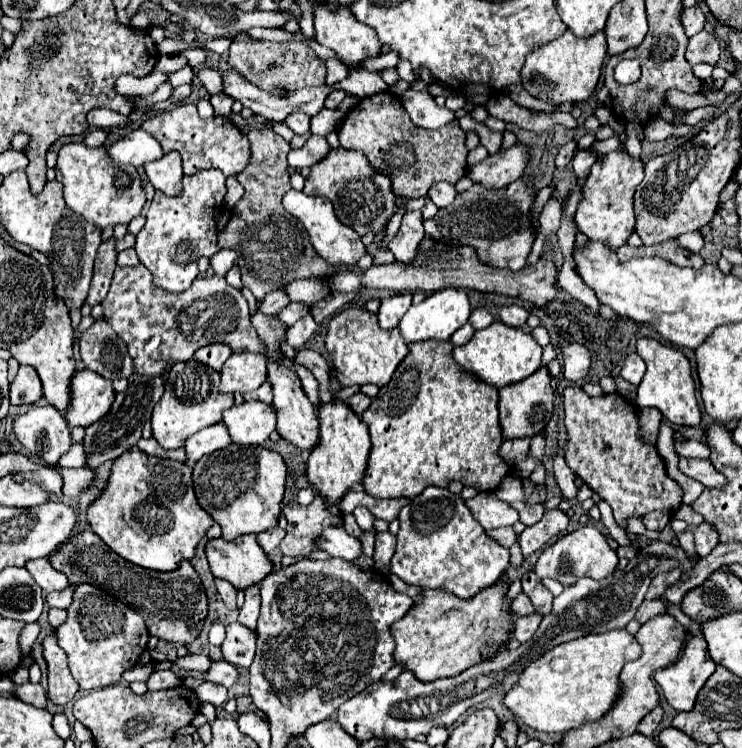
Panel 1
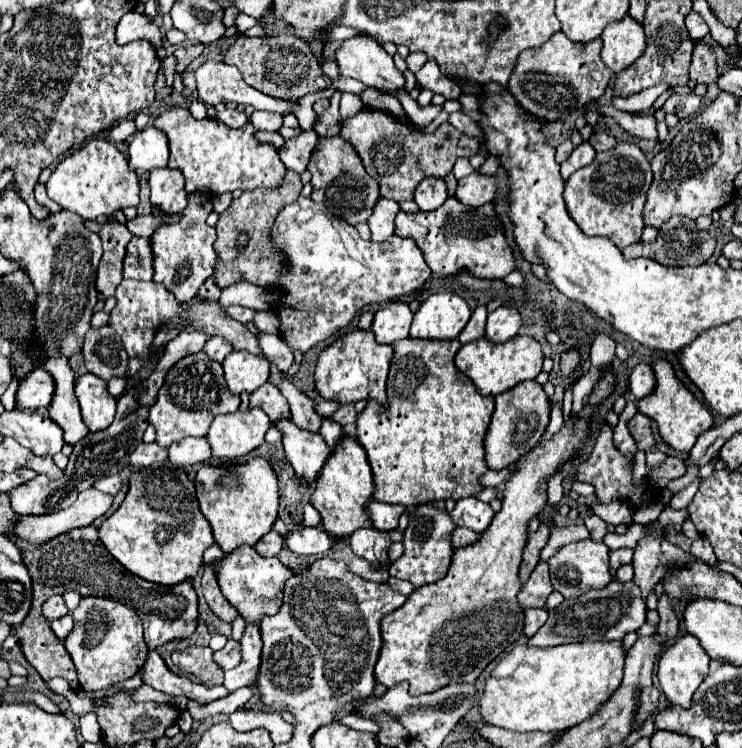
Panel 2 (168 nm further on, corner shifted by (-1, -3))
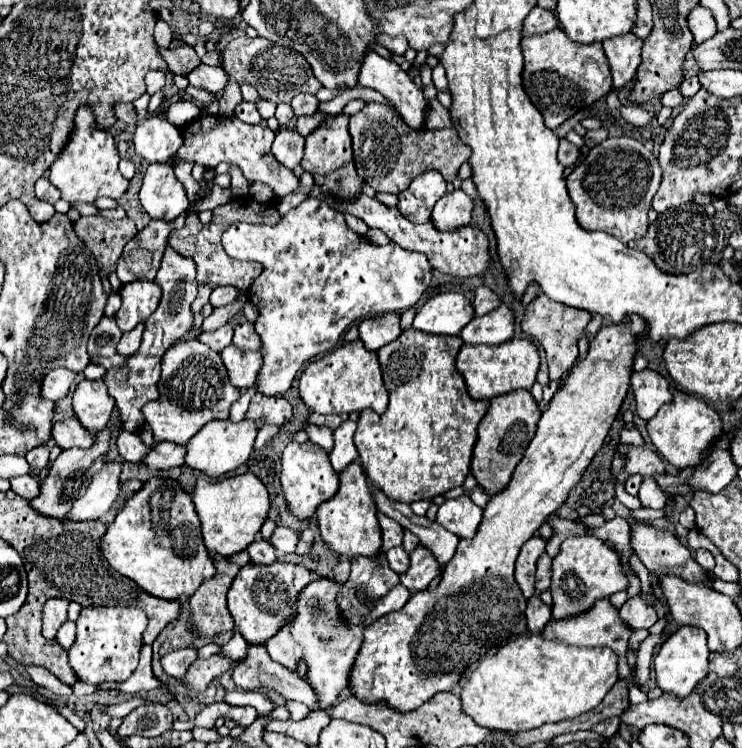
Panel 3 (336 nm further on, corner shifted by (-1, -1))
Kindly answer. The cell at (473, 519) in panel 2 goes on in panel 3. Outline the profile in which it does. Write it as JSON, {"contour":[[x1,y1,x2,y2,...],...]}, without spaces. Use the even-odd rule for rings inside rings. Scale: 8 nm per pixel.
{"contour":[[468,495,458,499,448,499,438,507,436,523,458,535,460,539,470,539,482,521,482,507,474,505]]}

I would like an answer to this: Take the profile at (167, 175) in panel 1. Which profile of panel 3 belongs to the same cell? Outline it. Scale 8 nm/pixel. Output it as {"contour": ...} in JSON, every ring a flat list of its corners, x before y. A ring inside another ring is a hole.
{"contour":[[152,163,146,169,144,183,140,189,140,203,152,219,166,223,174,221,182,211,188,209,188,197,182,183,176,179,172,163]]}

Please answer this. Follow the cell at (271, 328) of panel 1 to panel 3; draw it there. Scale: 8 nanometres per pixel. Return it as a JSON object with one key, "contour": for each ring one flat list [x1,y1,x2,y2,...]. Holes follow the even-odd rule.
{"contour":[[288,443,282,453,280,485,282,485,282,495,286,499,288,511,300,521,310,521,310,517,316,513,318,505,336,495,340,479,338,479,338,473,332,469,328,455,324,455,324,451,318,445]]}

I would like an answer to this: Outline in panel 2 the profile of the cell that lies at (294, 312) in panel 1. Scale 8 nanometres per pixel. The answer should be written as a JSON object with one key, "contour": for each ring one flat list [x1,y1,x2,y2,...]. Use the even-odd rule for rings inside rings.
{"contour":[[274,309,256,313,254,323,258,325,260,331,266,331,266,333,280,333,280,319,278,319,278,313,276,313]]}

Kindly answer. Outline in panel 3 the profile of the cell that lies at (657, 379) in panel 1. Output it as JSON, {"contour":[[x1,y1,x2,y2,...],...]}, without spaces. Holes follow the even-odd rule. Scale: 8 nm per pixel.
{"contour":[[672,389,672,395,672,405,662,405,662,409,658,409,658,413,648,421,648,435,658,455,662,455,662,459,682,471,698,465,704,453,724,435,724,431,720,415,710,405,706,405,706,401,692,399,690,395,676,389]]}

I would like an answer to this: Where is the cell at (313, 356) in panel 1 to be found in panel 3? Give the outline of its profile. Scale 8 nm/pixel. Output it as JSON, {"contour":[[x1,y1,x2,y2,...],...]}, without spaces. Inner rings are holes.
{"contour":[[244,321,244,323,240,323,240,325,234,327,232,343,236,347,240,347,240,349,254,349,254,351,260,349,260,337,256,337,252,333,252,323,250,321]]}

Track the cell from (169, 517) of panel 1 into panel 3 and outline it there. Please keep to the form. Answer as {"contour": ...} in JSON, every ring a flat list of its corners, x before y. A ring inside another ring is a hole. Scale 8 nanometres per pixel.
{"contour":[[164,477,144,483,144,487,126,501,126,507,116,515,114,523,108,525,108,531,102,537,102,553,108,565,112,565,118,573,132,579,146,593,152,593,154,597,168,599,168,601,180,597,192,597,192,593,206,579,216,575,210,553,206,551,200,537,200,521,192,507,190,495,184,493,174,479,164,479]]}

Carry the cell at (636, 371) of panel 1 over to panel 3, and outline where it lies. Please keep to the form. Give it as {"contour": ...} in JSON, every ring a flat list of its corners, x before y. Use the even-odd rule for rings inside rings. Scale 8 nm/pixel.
{"contour":[[644,369,640,373,634,371,632,389,636,399,636,413,640,417,652,417,664,403,672,401,668,381,652,369]]}

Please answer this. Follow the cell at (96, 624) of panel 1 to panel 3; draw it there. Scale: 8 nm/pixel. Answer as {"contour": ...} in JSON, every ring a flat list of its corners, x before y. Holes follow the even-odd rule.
{"contour":[[84,607,78,621,78,637,68,651,68,663,76,677,84,683,98,685,102,681,124,681,138,665,142,633,148,625,142,609,136,607]]}

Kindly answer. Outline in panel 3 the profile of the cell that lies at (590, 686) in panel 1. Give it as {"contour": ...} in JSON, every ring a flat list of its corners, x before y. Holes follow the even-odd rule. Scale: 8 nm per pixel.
{"contour":[[524,633,512,636,492,655,480,661,478,667,468,675,468,681,462,687,460,703,462,713,474,719,476,725,486,729,504,729,504,731,530,731,544,723,558,723,564,719,574,719,586,711,592,711,604,695,618,681,616,653,608,647,576,647,562,641,544,639,540,633]]}

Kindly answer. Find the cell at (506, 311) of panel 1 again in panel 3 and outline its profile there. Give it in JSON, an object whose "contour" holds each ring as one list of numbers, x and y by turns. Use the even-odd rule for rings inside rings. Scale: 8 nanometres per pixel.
{"contour":[[504,303,482,317,474,317,460,333,460,337,468,345,480,343,498,345,510,341,512,335,514,335,514,315]]}

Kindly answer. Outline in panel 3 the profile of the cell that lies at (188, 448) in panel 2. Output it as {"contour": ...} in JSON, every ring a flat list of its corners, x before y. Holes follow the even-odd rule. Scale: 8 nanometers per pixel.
{"contour":[[160,441,152,447,152,451,142,459,148,469,172,469,184,463,184,447,170,443,170,441]]}

